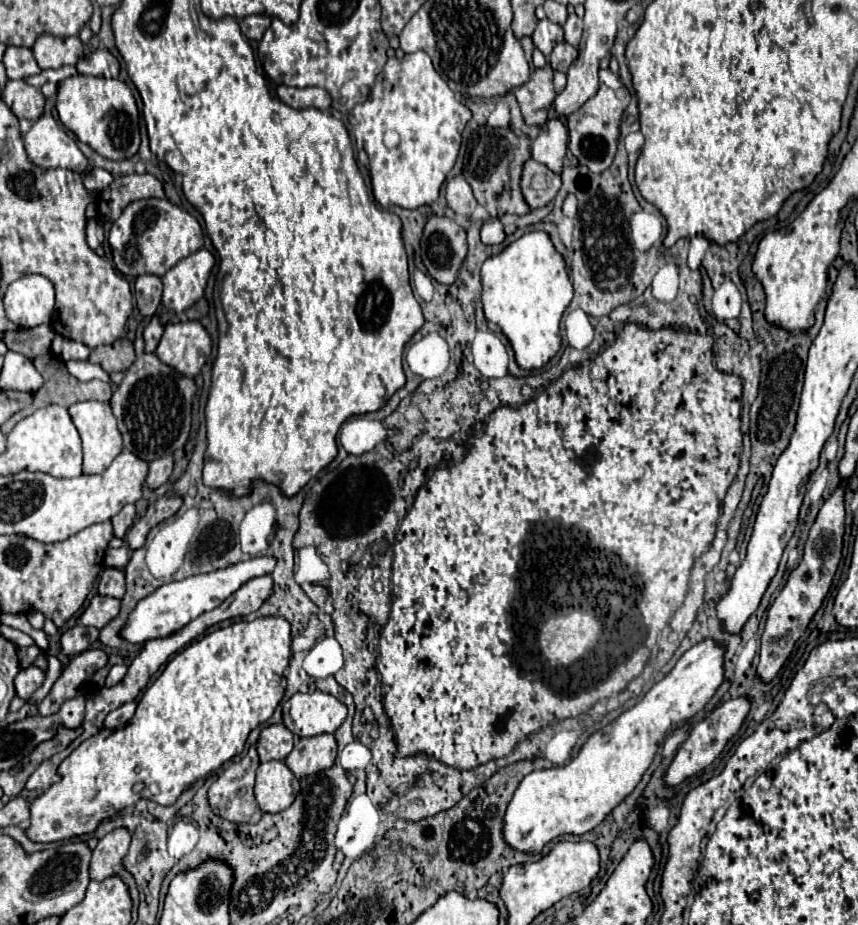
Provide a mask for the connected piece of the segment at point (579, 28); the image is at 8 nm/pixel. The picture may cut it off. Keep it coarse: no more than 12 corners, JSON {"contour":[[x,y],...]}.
{"contour":[[569,14],[563,24],[565,42],[577,46],[583,34],[583,20]]}

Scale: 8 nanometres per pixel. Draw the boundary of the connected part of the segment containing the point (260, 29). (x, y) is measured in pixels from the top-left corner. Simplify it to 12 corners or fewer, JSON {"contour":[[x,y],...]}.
{"contour":[[257,14],[241,20],[249,40],[261,40],[271,18]]}

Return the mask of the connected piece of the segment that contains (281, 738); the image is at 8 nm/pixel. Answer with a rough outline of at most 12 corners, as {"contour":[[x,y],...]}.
{"contour":[[283,724],[261,730],[261,762],[285,760],[295,736]]}

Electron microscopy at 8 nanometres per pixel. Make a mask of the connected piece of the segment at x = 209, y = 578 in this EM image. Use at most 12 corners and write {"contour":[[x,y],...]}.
{"contour":[[277,558],[163,584],[135,606],[121,636],[169,636],[217,608]]}

